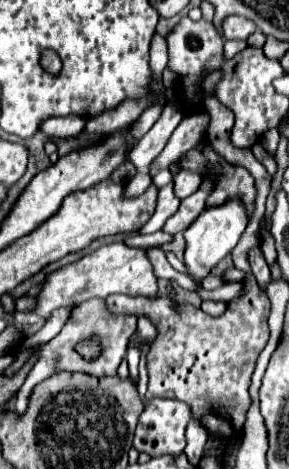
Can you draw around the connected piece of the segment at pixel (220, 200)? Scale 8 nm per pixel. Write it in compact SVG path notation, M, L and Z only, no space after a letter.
M203 136L199 144L195 144L189 152L183 154L183 158L179 158L175 164L169 166L173 172L181 172L181 170L191 170L195 174L199 174L203 180L213 180L213 190L209 192L207 200L205 200L205 206L207 208L217 208L217 206L223 206L227 204L229 200L239 200L245 208L245 214L247 218L251 220L253 216L253 210L255 210L255 196L257 196L257 190L255 190L255 182L253 182L253 176L249 174L249 170L245 170L243 166L233 166L229 164L223 156L219 156L213 146L209 144L209 138Z

